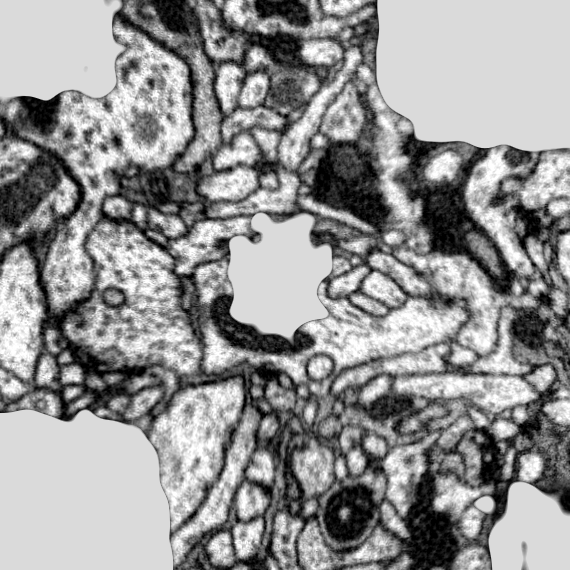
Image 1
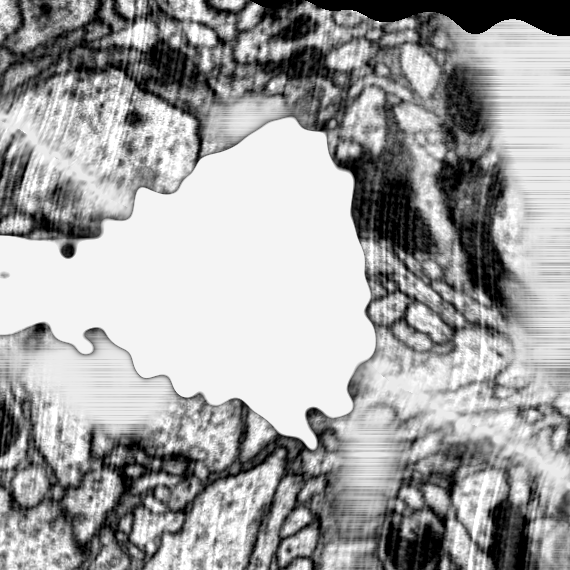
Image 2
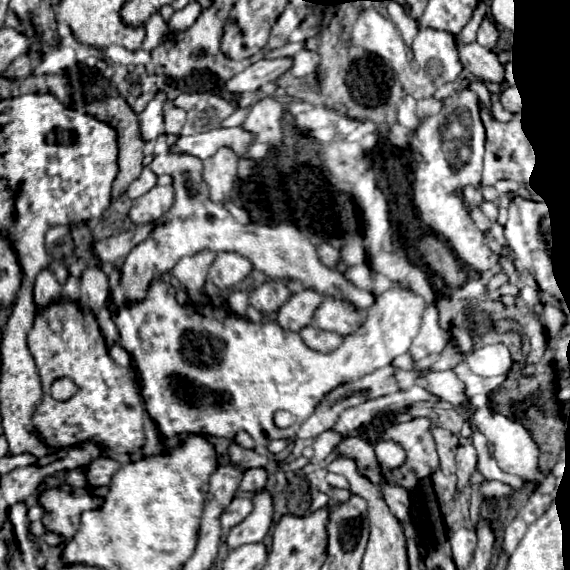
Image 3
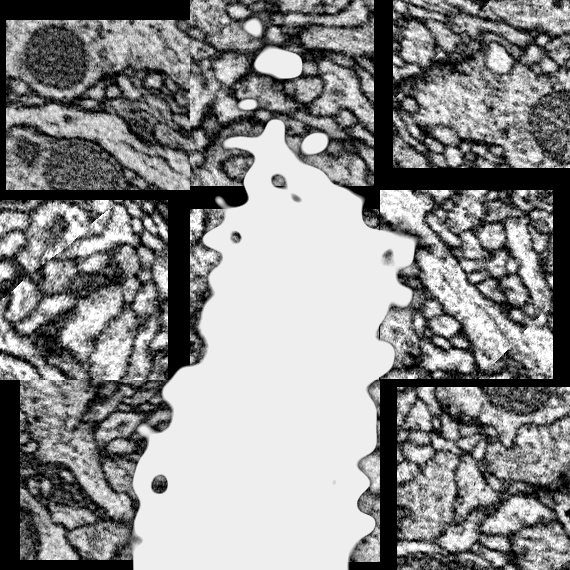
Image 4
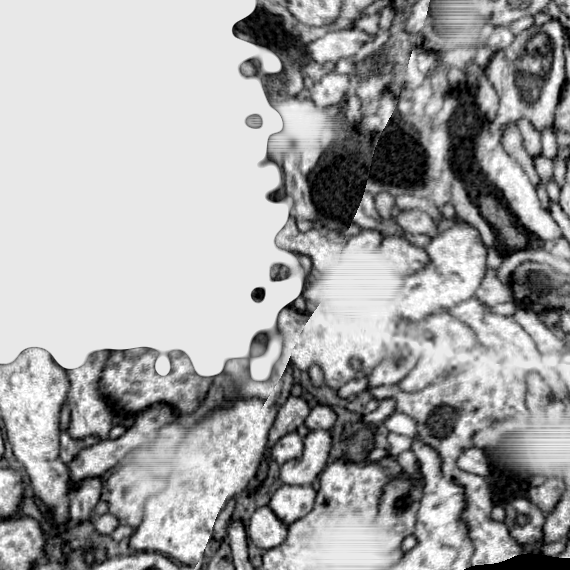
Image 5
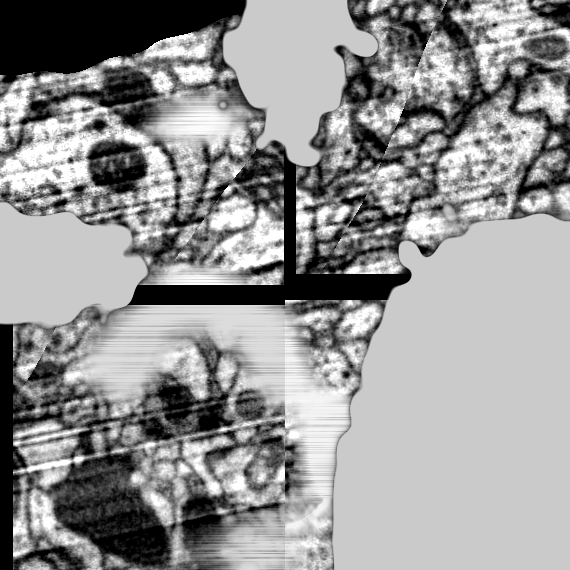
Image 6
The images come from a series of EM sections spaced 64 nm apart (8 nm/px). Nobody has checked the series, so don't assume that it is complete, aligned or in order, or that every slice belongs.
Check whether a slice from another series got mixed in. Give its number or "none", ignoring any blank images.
4

